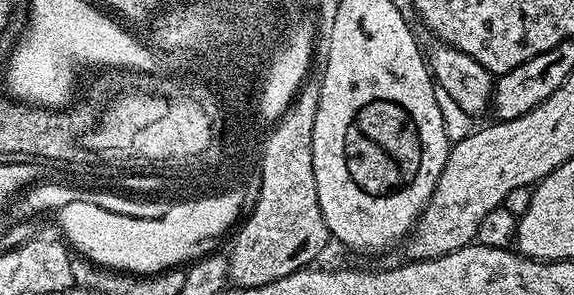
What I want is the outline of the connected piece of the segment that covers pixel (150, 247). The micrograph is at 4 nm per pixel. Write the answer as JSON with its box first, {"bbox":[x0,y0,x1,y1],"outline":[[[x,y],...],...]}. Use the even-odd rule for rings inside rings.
{"bbox":[57,202,201,275],"outline":[[[75,202],[58,209],[57,218],[58,232],[76,254],[79,252],[83,259],[98,268],[124,275],[158,275],[186,266],[201,253],[200,244],[187,237],[184,228],[187,214],[183,217],[176,213],[171,213],[171,217],[160,215],[159,225],[155,225],[155,219],[130,218],[97,207],[96,203]],[[179,229],[183,229],[183,241],[179,241]]]}

